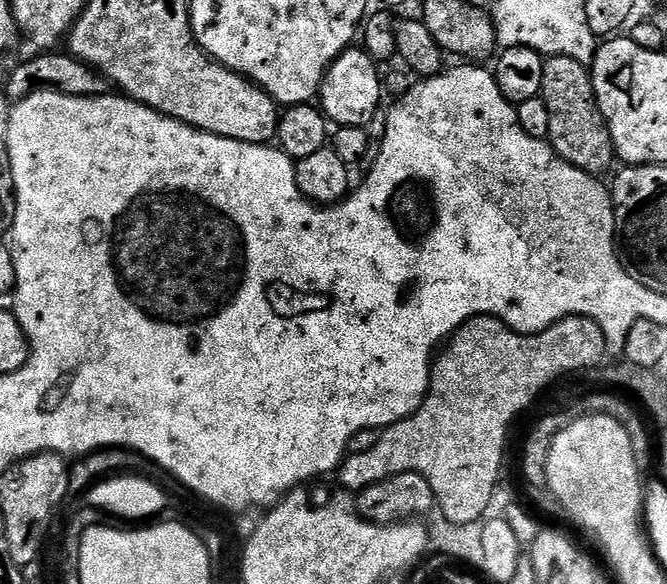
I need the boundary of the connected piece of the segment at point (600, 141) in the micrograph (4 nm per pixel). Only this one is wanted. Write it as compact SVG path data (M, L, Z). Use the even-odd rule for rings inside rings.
M549 56L542 70L540 96L550 110L550 134L547 141L552 149L578 170L599 177L617 159L610 130L598 110L592 85L592 73L582 63L565 56Z

